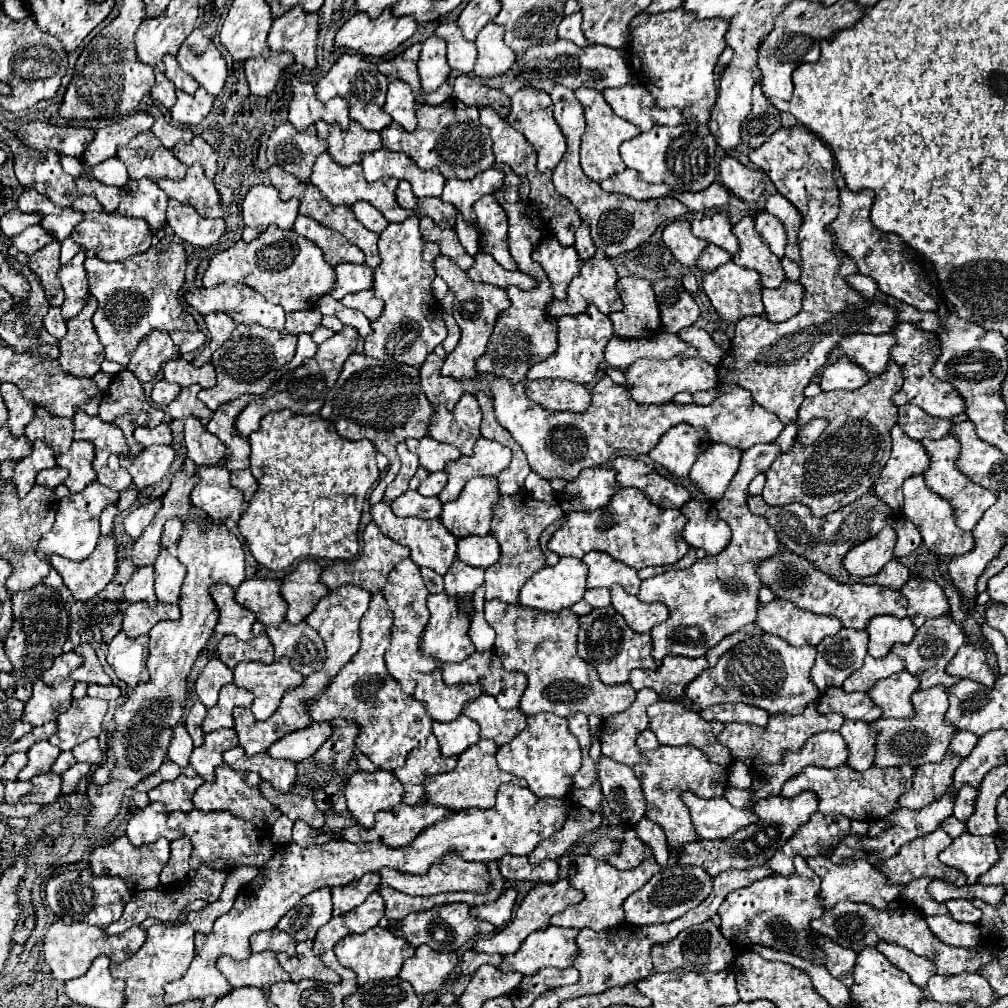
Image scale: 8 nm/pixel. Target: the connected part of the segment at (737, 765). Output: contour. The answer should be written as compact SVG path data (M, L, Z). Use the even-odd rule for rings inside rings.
M735 761L731 767L729 767L729 785L737 787L737 789L749 789L751 787L751 769L741 763L741 761Z

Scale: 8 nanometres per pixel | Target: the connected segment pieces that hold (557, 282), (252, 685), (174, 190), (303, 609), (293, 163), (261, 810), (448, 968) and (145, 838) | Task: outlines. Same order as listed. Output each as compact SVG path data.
M555 237L543 239L539 249L531 257L545 269L553 287L553 297L565 299L567 285L575 275L579 275L579 267L581 267L575 247L565 247Z
M281 657L279 661L273 661L271 665L265 663L239 663L235 667L235 685L243 687L247 691L253 691L253 715L259 721L269 719L279 703L285 691L295 689L303 683L303 675L293 671L289 659Z
M197 163L187 169L187 175L181 181L159 179L157 185L167 193L167 197L193 205L201 217L217 219L223 215L219 191L213 181L205 179L203 167Z
M305 559L297 565L297 569L283 579L281 595L289 607L287 621L297 625L305 621L305 617L315 609L319 599L329 591L321 583L321 567L313 559Z
M291 123L279 125L267 141L269 165L279 165L287 173L299 177L301 183L309 183L311 167L325 151L325 141L317 139L315 127L297 131Z
M219 765L215 771L215 781L213 783L203 783L195 795L193 795L193 803L197 809L201 811L229 811L235 817L241 817L245 821L251 821L255 827L259 827L261 831L271 831L273 823L281 817L281 811L277 811L277 807L273 807L259 791L259 783L263 779L253 773L253 771L233 771L229 765Z
M421 945L411 959L405 961L399 977L403 981L409 981L417 995L439 991L453 969L457 967L457 955L451 953L439 953L429 951L429 947Z
M151 803L145 809L133 813L127 823L127 837L135 847L155 843L159 837L169 841L183 837L183 831L167 827L167 811L163 803Z

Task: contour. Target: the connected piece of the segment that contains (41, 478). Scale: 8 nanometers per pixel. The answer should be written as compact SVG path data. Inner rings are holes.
M51 467L45 469L37 475L37 485L47 485L47 487L57 487L67 479L67 471L63 467Z

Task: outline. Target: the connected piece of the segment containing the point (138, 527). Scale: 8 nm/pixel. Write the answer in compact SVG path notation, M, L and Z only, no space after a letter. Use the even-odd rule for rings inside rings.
M153 499L141 507L137 507L135 511L131 511L127 517L125 517L125 531L133 537L133 539L139 539L143 529L153 521L155 513L161 509L161 499Z

